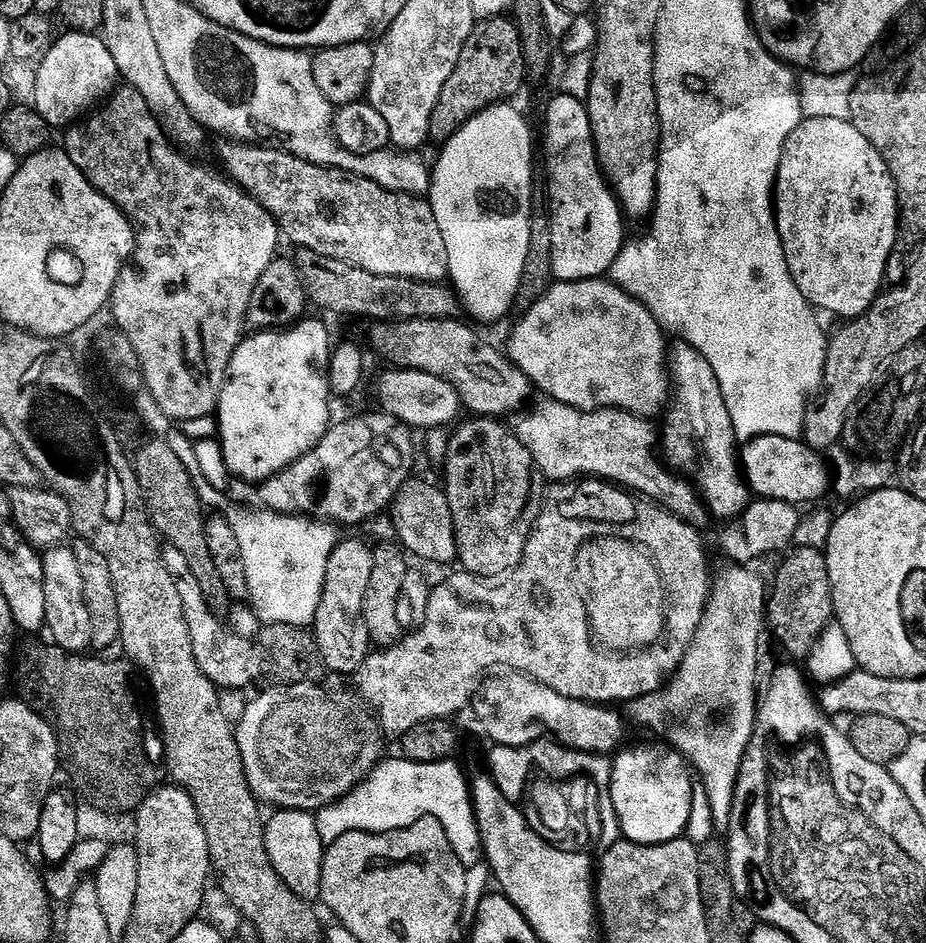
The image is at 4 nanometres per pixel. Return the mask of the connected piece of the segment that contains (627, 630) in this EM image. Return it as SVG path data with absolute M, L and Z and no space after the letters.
M593 538L579 549L578 572L584 575L582 603L588 611L588 623L601 645L612 650L636 650L641 646L655 645L661 639L665 609L662 607L660 577L649 559L635 545L615 538Z

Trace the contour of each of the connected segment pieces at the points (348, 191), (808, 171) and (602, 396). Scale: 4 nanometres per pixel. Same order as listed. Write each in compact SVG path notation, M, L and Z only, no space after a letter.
M231 138L225 139L223 143L220 148L220 160L225 168L223 171L232 183L253 196L275 218L287 243L289 240L297 244L297 249L322 254L326 258L338 258L350 266L370 270L370 274L390 274L398 278L433 282L449 279L446 241L442 239L438 218L434 218L434 210L427 199L391 192L378 186L378 182L352 176L339 168L311 164L308 160L271 146L246 144Z
M801 119L782 150L776 171L774 211L788 269L798 290L802 290L813 309L821 313L833 312L843 318L861 316L885 287L884 271L896 248L900 218L896 180L890 174L882 154L874 150L863 134L858 134L849 119Z
M604 278L594 280L573 280L571 282L556 282L548 289L548 293L535 306L528 309L519 317L516 329L508 340L506 356L515 367L531 378L533 385L545 393L545 397L562 402L566 406L576 408L580 412L598 412L601 408L619 408L622 412L630 412L634 416L656 418L656 415L665 411L670 400L670 372L666 367L666 348L664 352L665 329L660 327L655 316L641 301L633 298L625 289L609 282Z

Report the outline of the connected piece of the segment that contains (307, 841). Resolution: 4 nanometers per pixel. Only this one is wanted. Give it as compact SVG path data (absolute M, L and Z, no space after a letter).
M276 810L271 813L272 817L267 817L264 826L264 845L266 854L270 854L270 862L278 874L298 894L303 900L316 902L320 900L322 890L322 866L324 865L325 844L318 834L315 815L311 812L293 812L291 810Z

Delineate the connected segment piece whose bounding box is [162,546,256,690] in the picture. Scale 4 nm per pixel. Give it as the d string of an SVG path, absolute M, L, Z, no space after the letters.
M168 546L163 549L162 555L164 564L176 580L178 594L182 598L182 610L186 618L186 626L190 630L190 642L194 646L194 658L202 670L202 674L206 674L206 678L210 678L210 682L220 690L225 690L224 688L242 690L238 688L250 687L256 680L256 672L252 669L253 641L251 644L250 641L243 640L238 633L231 632L219 620L220 616L206 602L197 579L191 574L191 570L186 564L186 558L182 558L182 554L178 550Z

